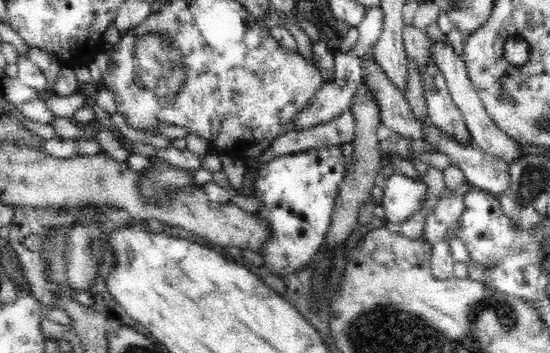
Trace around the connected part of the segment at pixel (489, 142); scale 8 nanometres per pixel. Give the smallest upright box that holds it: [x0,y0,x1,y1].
[430,36,524,167]

